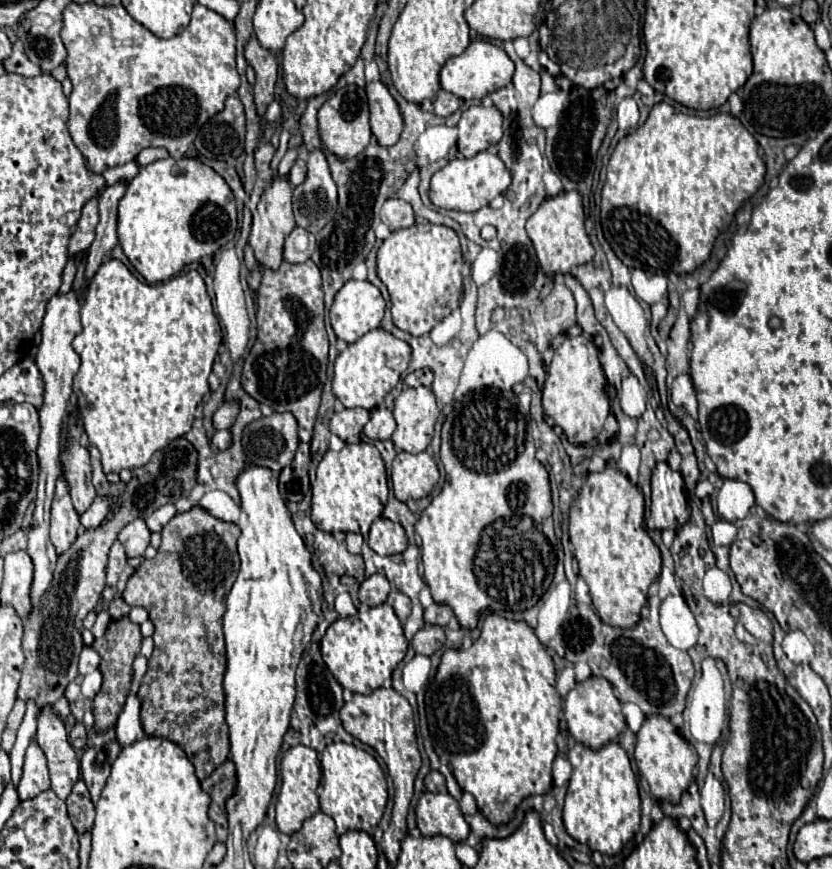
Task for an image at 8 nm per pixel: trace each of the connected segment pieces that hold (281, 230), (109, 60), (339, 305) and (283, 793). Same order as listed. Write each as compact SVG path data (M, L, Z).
M278 177L276 181L270 183L270 187L264 191L258 209L254 213L254 221L252 221L252 233L250 233L250 247L254 249L256 261L262 267L268 267L272 271L276 271L282 261L284 261L284 241L286 237L292 233L292 229L296 227L294 223L294 215L292 215L292 187L288 181L284 181L282 177Z
M92 1L84 5L70 3L64 11L64 27L60 37L68 51L64 61L68 79L74 85L68 99L68 129L72 141L86 159L86 167L96 175L102 175L108 167L132 161L146 147L164 147L170 157L182 159L196 139L200 127L218 111L222 111L226 97L234 95L240 87L234 59L234 27L222 15L198 3L194 5L190 25L170 39L160 39L150 33L144 25L134 21L122 5L98 7Z
M348 281L330 307L330 323L338 339L356 343L370 329L380 327L386 303L370 281Z
M302 745L290 747L280 761L280 777L282 777L282 787L276 801L276 825L282 833L292 835L294 831L300 829L304 819L320 811L316 789L320 785L322 769L320 769L318 753L312 747L302 747Z

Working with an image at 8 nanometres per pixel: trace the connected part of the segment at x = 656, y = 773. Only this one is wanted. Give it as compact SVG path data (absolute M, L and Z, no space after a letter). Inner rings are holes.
M650 715L644 719L642 729L636 733L636 767L638 773L648 781L650 793L658 801L672 801L678 803L680 795L688 789L690 781L696 773L698 755L694 747L678 733L678 729L670 723L670 719L662 715Z

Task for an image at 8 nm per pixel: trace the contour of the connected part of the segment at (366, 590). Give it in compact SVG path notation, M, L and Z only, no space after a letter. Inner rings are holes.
M372 575L368 577L362 585L360 585L360 601L368 607L376 607L382 605L390 593L392 585L388 583L388 579L384 575Z

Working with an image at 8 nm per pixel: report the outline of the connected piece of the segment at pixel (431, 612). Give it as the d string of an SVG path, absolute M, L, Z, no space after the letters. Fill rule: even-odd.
M434 603L434 605L430 605L428 609L424 609L424 621L426 621L426 625L446 627L448 621L452 619L452 615L454 615L454 613L450 611L448 605L438 605L438 603Z

